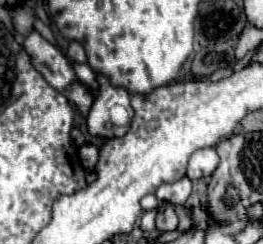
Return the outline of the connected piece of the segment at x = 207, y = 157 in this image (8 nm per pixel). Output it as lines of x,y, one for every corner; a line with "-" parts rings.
201,148
201,150
193,152
193,156
189,158
187,178
191,178
191,180
207,178
213,174
217,164
219,164
219,156
217,156
215,148

